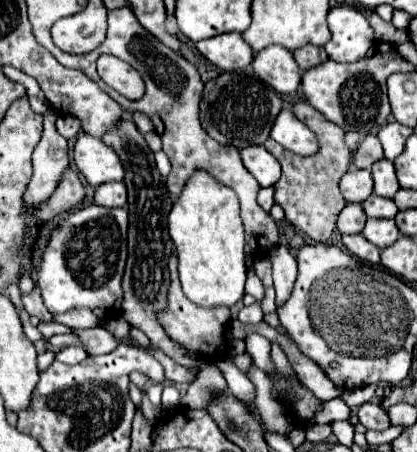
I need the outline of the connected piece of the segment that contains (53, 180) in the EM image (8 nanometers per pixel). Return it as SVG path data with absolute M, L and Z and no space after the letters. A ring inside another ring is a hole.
M44 112L44 134L40 144L34 150L34 176L26 188L26 206L34 208L42 200L46 200L52 190L56 188L64 168L69 167L69 145L66 138L62 138L56 128L56 112Z

